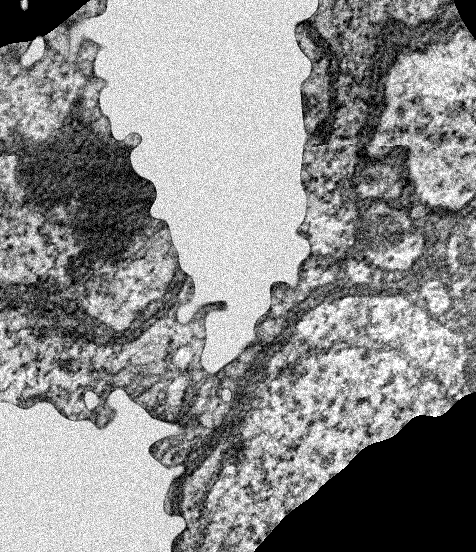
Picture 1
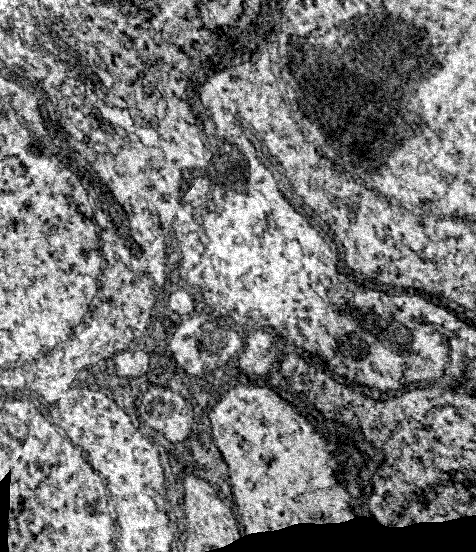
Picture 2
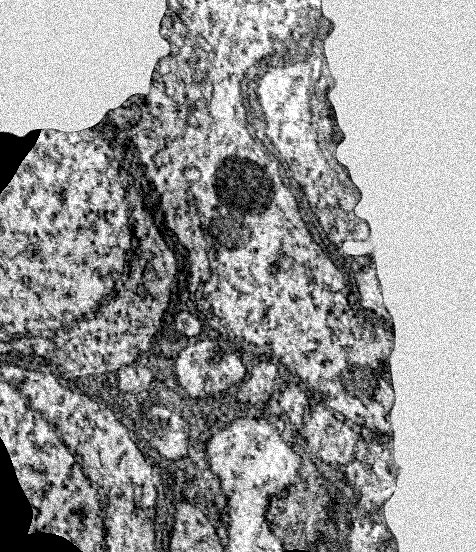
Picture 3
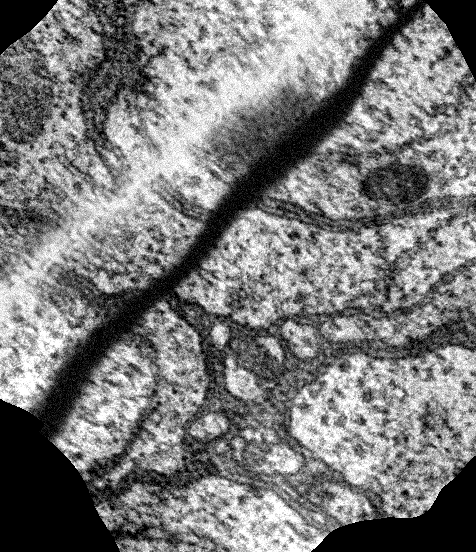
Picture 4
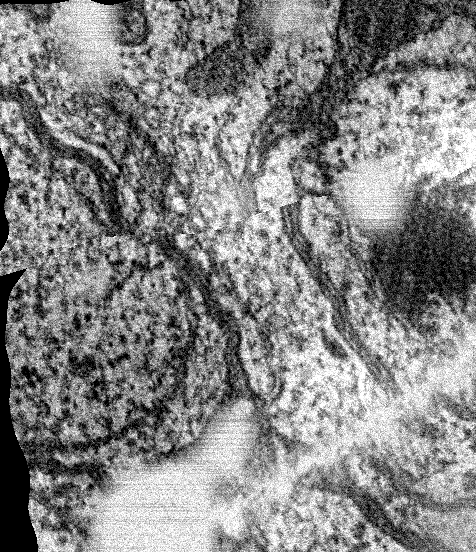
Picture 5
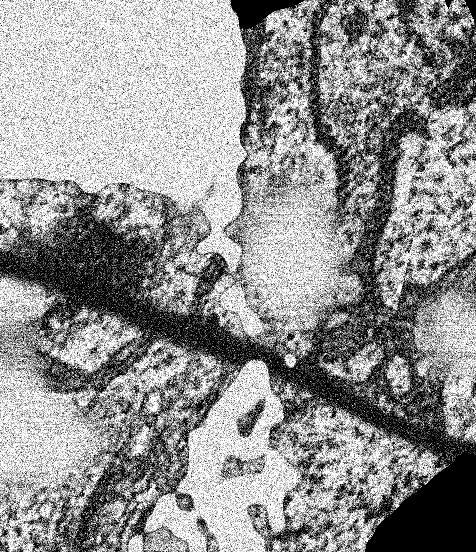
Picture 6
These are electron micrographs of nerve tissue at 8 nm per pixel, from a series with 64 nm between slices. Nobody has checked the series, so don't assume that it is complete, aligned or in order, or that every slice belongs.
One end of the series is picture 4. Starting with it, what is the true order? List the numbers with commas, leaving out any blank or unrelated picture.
4, 5, 6, 1, 2, 3

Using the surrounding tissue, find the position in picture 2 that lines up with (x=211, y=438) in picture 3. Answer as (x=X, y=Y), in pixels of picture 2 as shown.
(x=214, y=416)

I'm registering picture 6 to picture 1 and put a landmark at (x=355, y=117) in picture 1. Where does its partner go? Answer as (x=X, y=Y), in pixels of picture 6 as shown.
(x=365, y=218)

